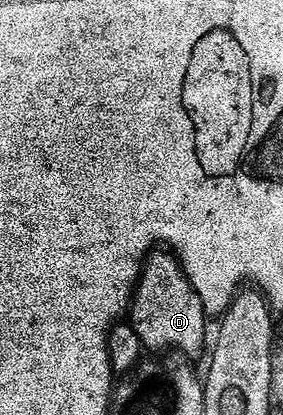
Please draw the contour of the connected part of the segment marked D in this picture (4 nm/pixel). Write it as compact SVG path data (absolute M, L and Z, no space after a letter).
M157 248L144 259L136 292L132 295L130 324L134 331L138 331L138 339L142 339L145 350L157 349L155 352L160 355L183 355L196 359L204 344L205 349L209 344L210 318L204 309L204 300L198 291L194 291L175 253L167 248Z

